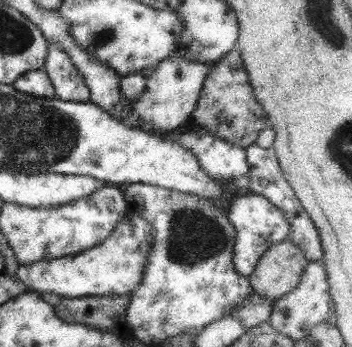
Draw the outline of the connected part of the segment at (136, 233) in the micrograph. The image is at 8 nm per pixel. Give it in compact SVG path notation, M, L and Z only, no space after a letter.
M126 210L122 218L116 222L112 233L104 241L88 250L82 250L78 254L64 256L62 258L52 258L40 260L28 264L18 264L16 270L17 283L25 286L25 290L40 294L57 294L66 298L80 298L87 296L106 297L107 295L122 296L130 295L132 290L140 284L145 262L152 246L153 230L138 213L134 210Z

